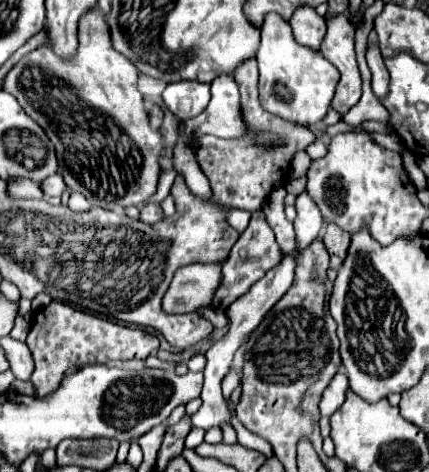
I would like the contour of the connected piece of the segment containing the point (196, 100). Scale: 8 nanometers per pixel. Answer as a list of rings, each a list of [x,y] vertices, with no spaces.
[[[175,82],[163,90],[165,106],[181,120],[189,120],[203,112],[209,102],[209,84]]]

